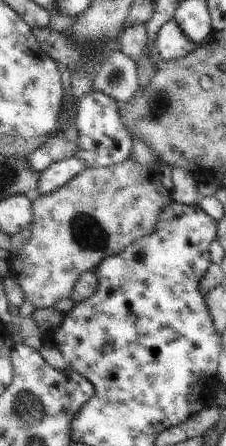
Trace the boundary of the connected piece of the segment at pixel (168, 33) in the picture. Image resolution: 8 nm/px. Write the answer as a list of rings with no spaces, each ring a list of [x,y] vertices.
[[[174,19],[165,23],[156,37],[156,48],[163,62],[187,57],[198,47],[199,45],[189,41],[189,37],[183,33],[183,29]]]

